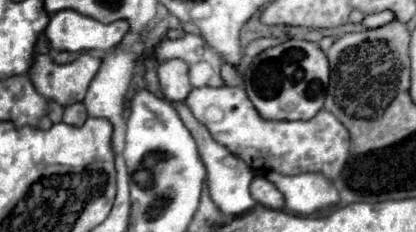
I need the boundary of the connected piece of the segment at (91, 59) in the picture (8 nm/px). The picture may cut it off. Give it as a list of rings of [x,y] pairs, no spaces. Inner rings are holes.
[[[36,54],[36,62],[28,72],[34,88],[48,100],[56,100],[60,106],[82,102],[86,88],[100,70],[102,60],[92,54],[82,54],[70,64],[56,64],[46,54]]]

